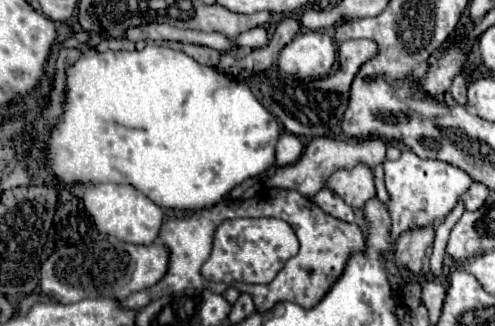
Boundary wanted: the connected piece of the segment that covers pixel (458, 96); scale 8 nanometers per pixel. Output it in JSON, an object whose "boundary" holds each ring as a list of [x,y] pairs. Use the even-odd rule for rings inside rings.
{"boundary":[[[464,74],[456,76],[456,80],[454,80],[452,86],[450,86],[450,94],[454,96],[454,100],[456,100],[460,106],[468,104],[468,98],[466,98],[466,76],[464,76]]]}

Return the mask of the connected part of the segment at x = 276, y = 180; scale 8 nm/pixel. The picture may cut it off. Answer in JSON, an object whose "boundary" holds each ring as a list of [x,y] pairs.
{"boundary":[[[314,138],[302,152],[302,156],[288,166],[276,168],[274,176],[270,174],[264,180],[266,188],[286,188],[286,190],[296,190],[302,196],[314,198],[328,182],[328,178],[336,172],[336,170],[352,170],[356,164],[364,162],[368,166],[378,166],[384,162],[384,152],[386,152],[386,144],[380,138],[370,138],[370,140],[356,140],[354,144],[346,142],[346,140],[332,140],[332,138]]]}

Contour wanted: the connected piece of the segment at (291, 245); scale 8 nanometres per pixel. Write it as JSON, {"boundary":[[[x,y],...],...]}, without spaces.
{"boundary":[[[236,218],[226,220],[216,230],[210,258],[202,264],[200,274],[208,282],[254,282],[268,284],[282,266],[298,252],[296,234],[284,220],[276,218]]]}

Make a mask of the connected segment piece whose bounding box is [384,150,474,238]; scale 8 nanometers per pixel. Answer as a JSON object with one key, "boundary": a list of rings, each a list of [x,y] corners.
{"boundary":[[[404,150],[398,160],[386,162],[384,166],[390,192],[390,202],[386,206],[392,216],[392,238],[400,236],[404,228],[416,228],[416,224],[428,224],[428,220],[444,220],[474,182],[464,170],[440,160],[422,160],[410,150]]]}

